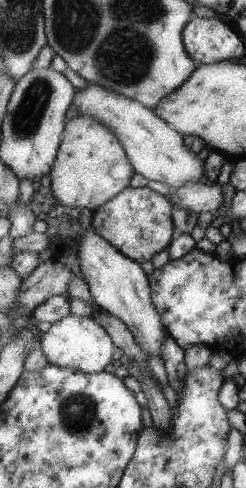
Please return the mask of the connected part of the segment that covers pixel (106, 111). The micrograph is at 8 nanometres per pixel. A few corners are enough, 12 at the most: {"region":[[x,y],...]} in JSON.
{"region":[[97,83],[74,105],[119,138],[136,172],[175,189],[202,181],[184,135]]}

